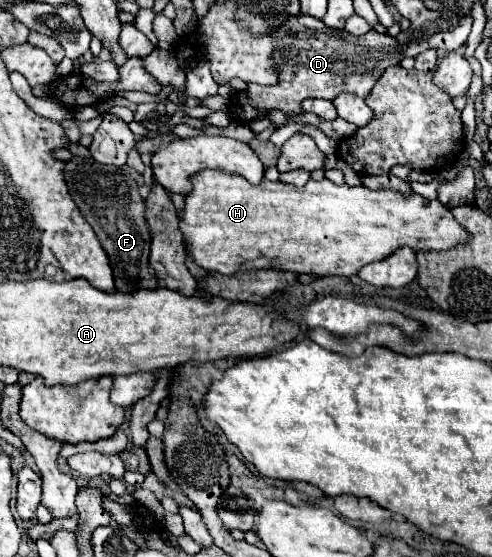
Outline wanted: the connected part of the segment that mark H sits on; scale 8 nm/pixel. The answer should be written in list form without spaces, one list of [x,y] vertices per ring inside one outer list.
[[[210,169],[194,175],[192,185],[192,193],[186,195],[180,231],[184,233],[186,249],[194,261],[202,269],[218,271],[222,275],[234,275],[246,269],[280,269],[292,273],[350,277],[372,261],[388,259],[392,251],[400,247],[410,247],[412,251],[448,251],[466,243],[470,237],[446,205],[438,199],[424,199],[418,193],[402,195],[392,189],[374,191],[364,185],[334,185],[328,179],[310,179],[304,187],[292,187],[280,181],[272,183],[268,179],[260,185],[252,185],[240,175]]]

